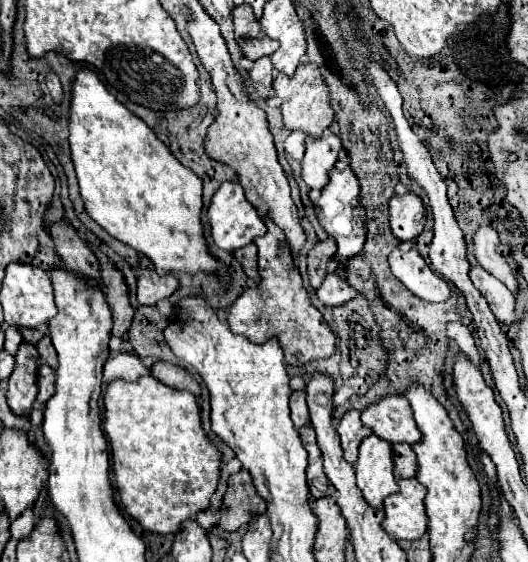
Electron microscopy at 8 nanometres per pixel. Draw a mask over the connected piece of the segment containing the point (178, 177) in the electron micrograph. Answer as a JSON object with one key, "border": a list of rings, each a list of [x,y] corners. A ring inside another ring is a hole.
{"border":[[[79,69],[71,85],[69,145],[85,209],[89,217],[97,225],[101,225],[111,237],[123,241],[125,245],[149,257],[157,273],[207,271],[207,273],[219,273],[223,279],[227,279],[225,265],[217,261],[213,255],[209,255],[203,239],[201,179],[191,169],[185,169],[169,153],[169,149],[153,135],[153,131],[125,105],[121,105],[105,89],[99,77],[89,69]]]}

